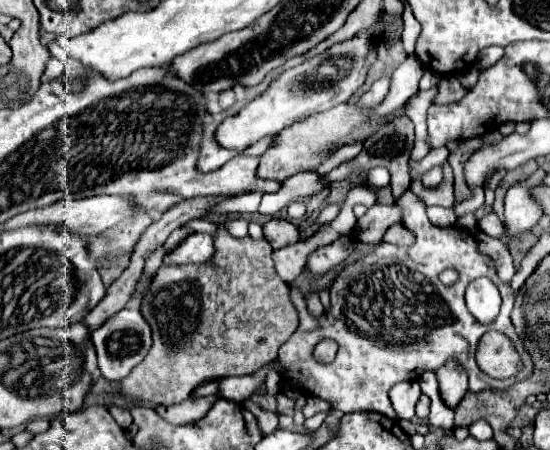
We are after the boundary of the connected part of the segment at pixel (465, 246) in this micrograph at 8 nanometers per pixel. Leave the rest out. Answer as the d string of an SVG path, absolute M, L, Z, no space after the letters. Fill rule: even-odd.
M405 190L397 204L401 212L409 212L409 224L413 226L409 226L409 232L415 236L411 248L381 242L373 252L345 266L331 284L331 308L321 316L313 316L307 310L303 292L291 288L291 302L299 312L301 324L291 340L279 350L281 376L297 382L301 392L327 400L333 408L345 408L345 412L369 410L389 418L395 418L393 406L389 404L389 388L397 382L413 380L425 370L437 370L447 360L457 360L465 368L473 392L507 388L527 378L529 372L533 372L533 364L509 320L515 296L511 286L499 280L493 260L477 250L477 240L469 230L431 224L425 214L425 202L415 192ZM449 268L457 270L459 278L455 284L445 286L439 280L439 274ZM475 276L489 276L501 290L501 312L491 324L479 324L465 306L465 284ZM489 330L503 332L517 348L523 362L517 376L509 380L493 380L479 370L475 348L479 338ZM323 338L331 338L339 344L339 352L331 364L317 364L313 358L313 350Z

